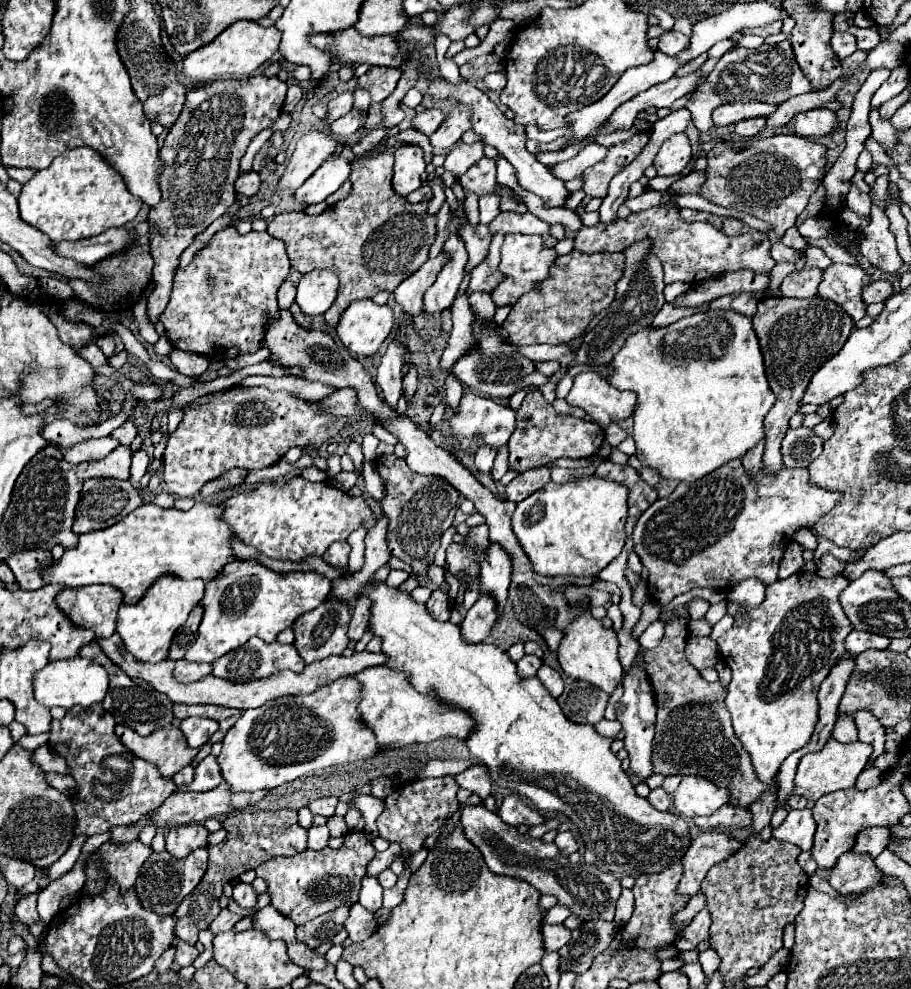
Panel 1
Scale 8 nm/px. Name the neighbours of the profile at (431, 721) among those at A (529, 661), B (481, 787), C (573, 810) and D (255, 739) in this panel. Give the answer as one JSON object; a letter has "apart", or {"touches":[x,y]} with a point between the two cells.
{"A":"apart","B":"apart","C":{"touches":[436,697]},"D":{"touches":[363,718]}}

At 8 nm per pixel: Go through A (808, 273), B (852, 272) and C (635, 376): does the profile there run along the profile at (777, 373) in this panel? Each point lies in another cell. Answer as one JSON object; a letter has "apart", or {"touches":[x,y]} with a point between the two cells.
{"A":{"touches":[798,298]},"B":{"touches":[839,305]},"C":{"touches":[765,374]}}

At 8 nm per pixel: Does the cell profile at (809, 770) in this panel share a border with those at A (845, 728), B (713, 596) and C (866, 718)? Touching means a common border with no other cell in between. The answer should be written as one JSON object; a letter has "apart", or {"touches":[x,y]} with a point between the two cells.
{"A":{"touches":[843,742]},"B":"apart","C":{"touches":[871,751]}}

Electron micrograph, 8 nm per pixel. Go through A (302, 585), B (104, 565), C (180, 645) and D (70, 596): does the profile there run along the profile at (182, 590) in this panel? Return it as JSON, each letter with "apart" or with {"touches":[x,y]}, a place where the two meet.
{"A":{"touches":[204,591]},"B":{"touches":[158,581]},"C":{"touches":[177,629]},"D":{"touches":[116,617]}}

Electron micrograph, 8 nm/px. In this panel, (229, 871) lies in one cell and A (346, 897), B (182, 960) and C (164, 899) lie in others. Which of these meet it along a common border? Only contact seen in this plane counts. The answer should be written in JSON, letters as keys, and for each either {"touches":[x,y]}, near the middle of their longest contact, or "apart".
{"A":{"touches":[280,856]},"B":{"touches":[185,942]},"C":{"touches":[197,883]}}

